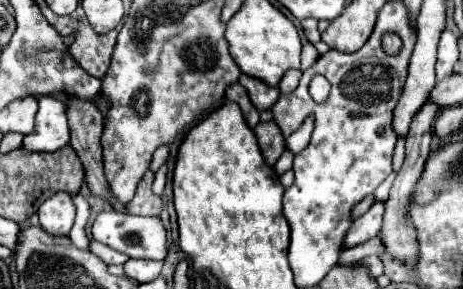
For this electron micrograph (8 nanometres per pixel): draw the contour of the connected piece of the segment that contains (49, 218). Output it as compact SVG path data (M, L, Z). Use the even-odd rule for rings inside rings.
M57 193L49 197L37 211L41 229L49 235L69 235L75 221L75 205L69 193Z

